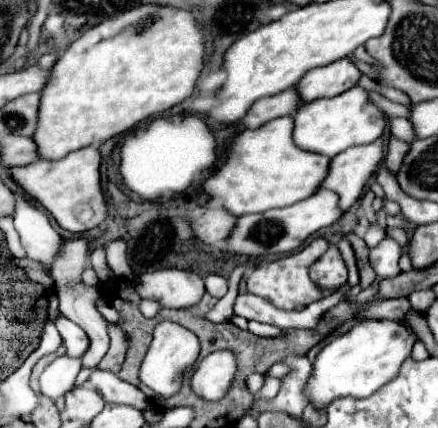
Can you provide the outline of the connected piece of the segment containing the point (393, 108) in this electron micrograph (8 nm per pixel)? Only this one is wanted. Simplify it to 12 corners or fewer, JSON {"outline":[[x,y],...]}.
{"outline":[[375,90],[367,96],[387,116],[409,116],[409,106],[395,104]]}

